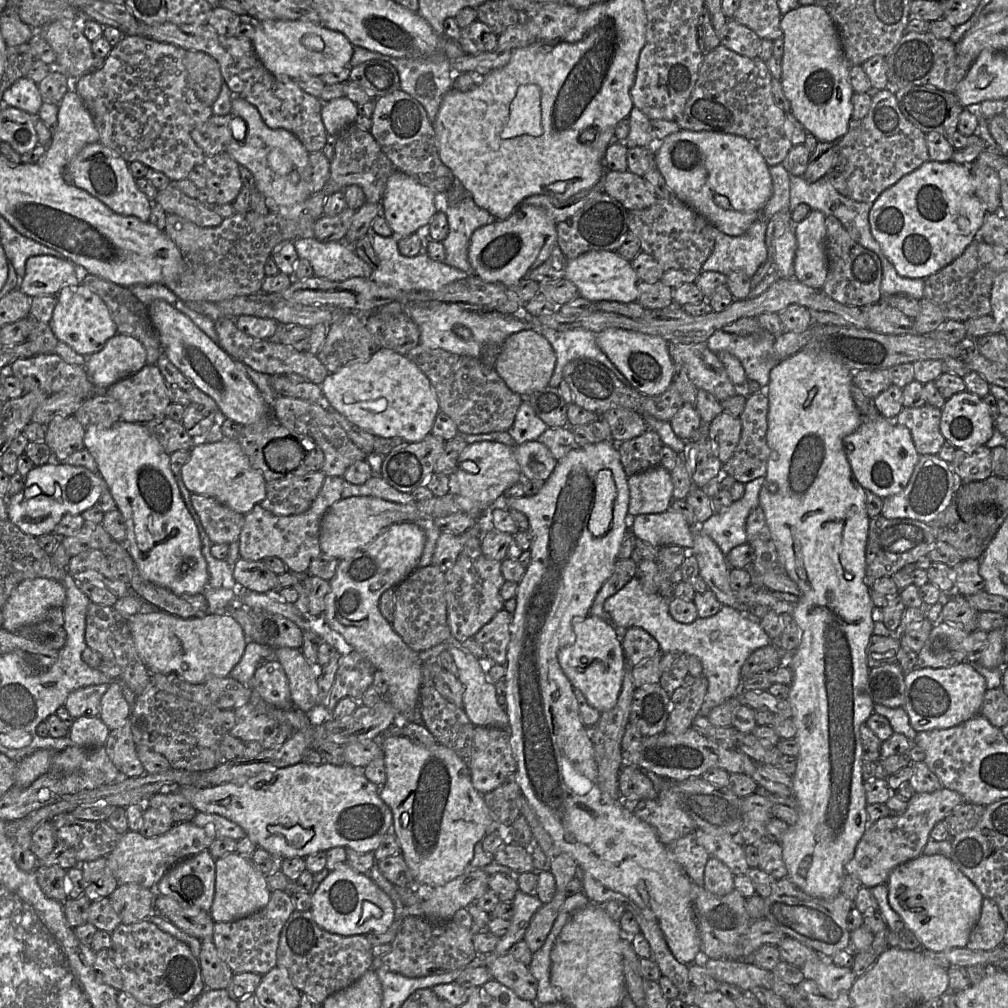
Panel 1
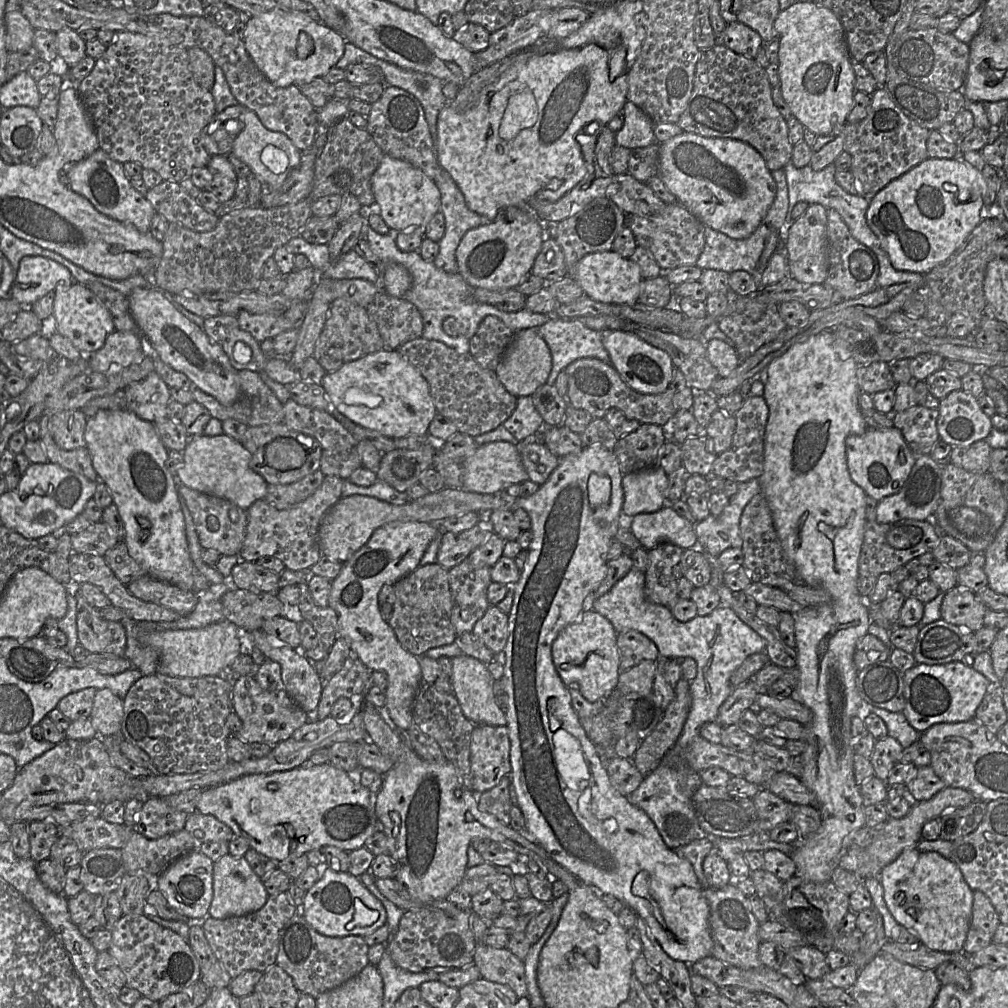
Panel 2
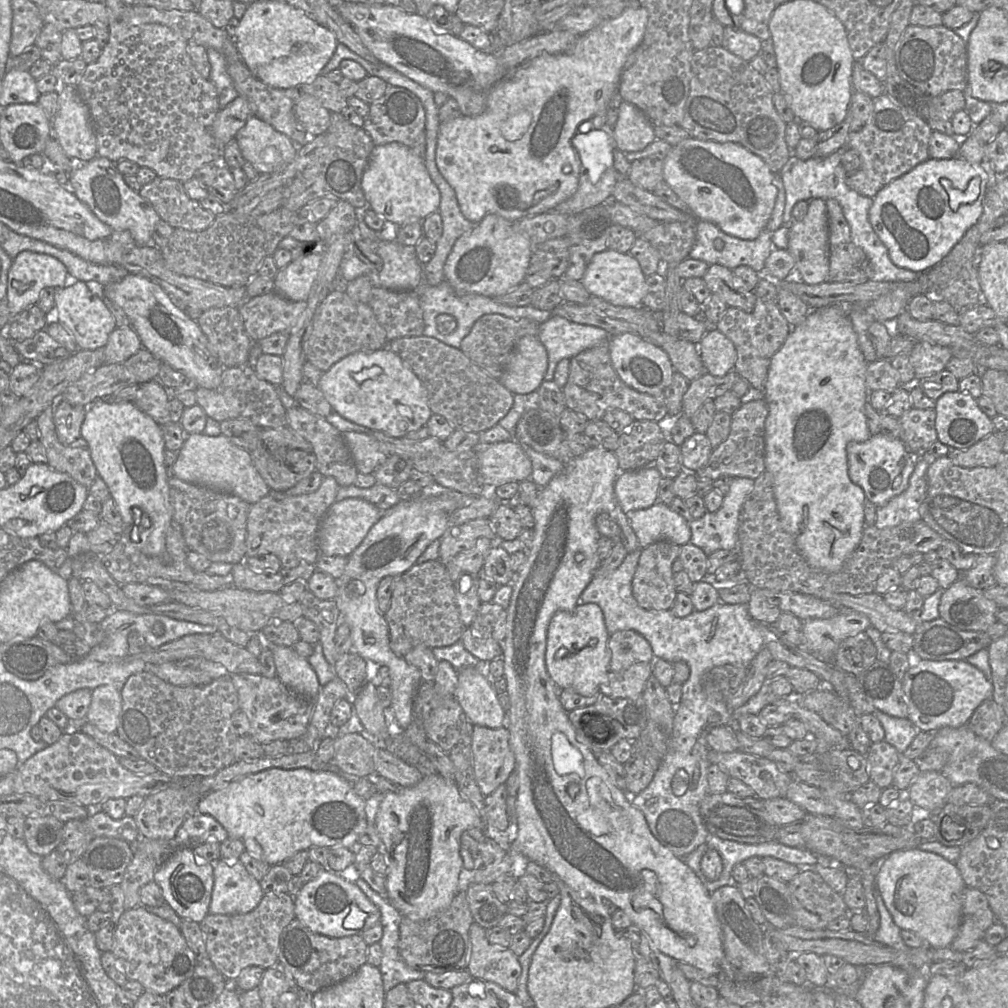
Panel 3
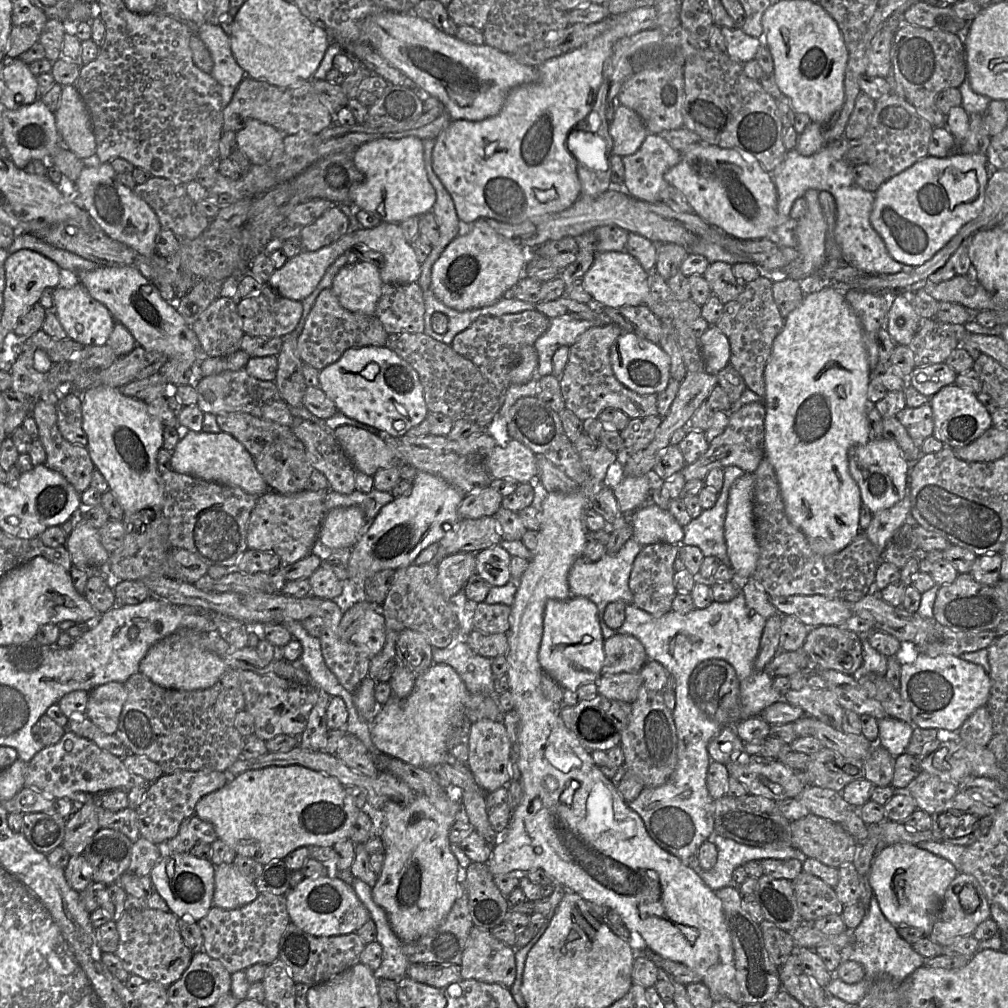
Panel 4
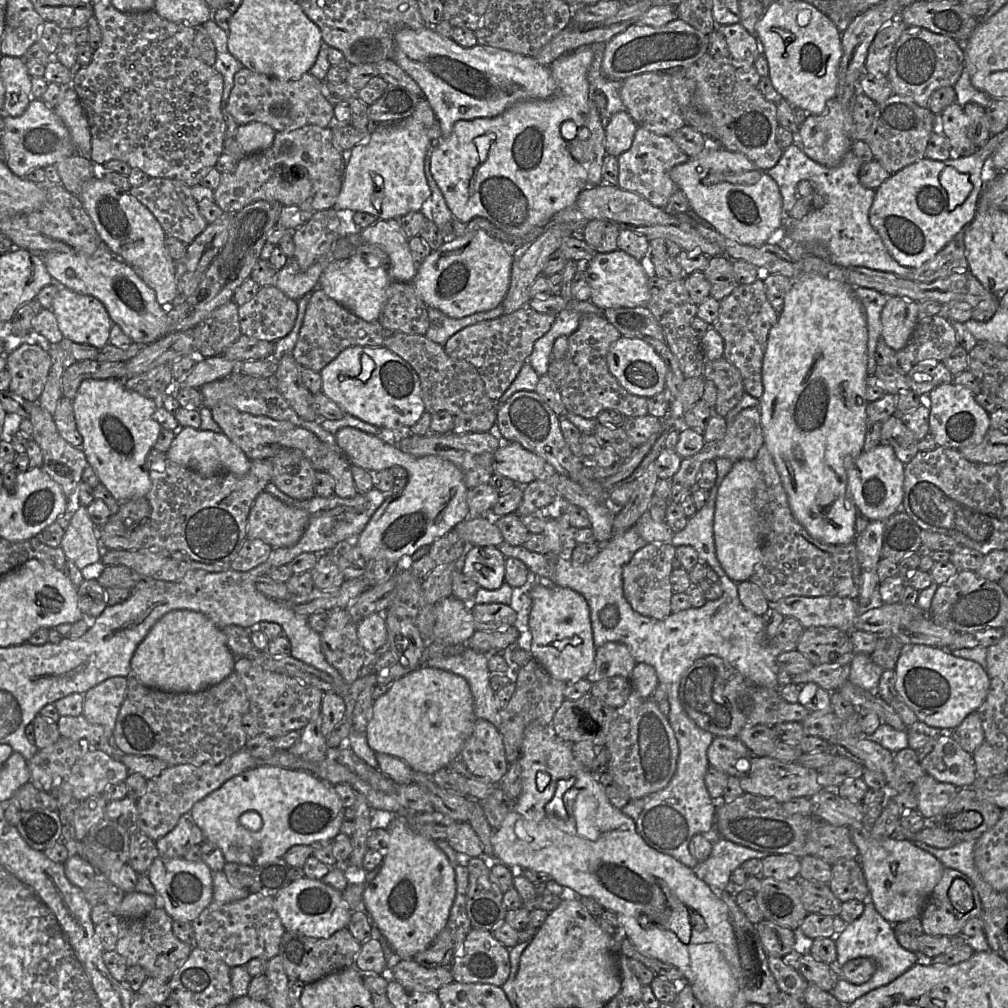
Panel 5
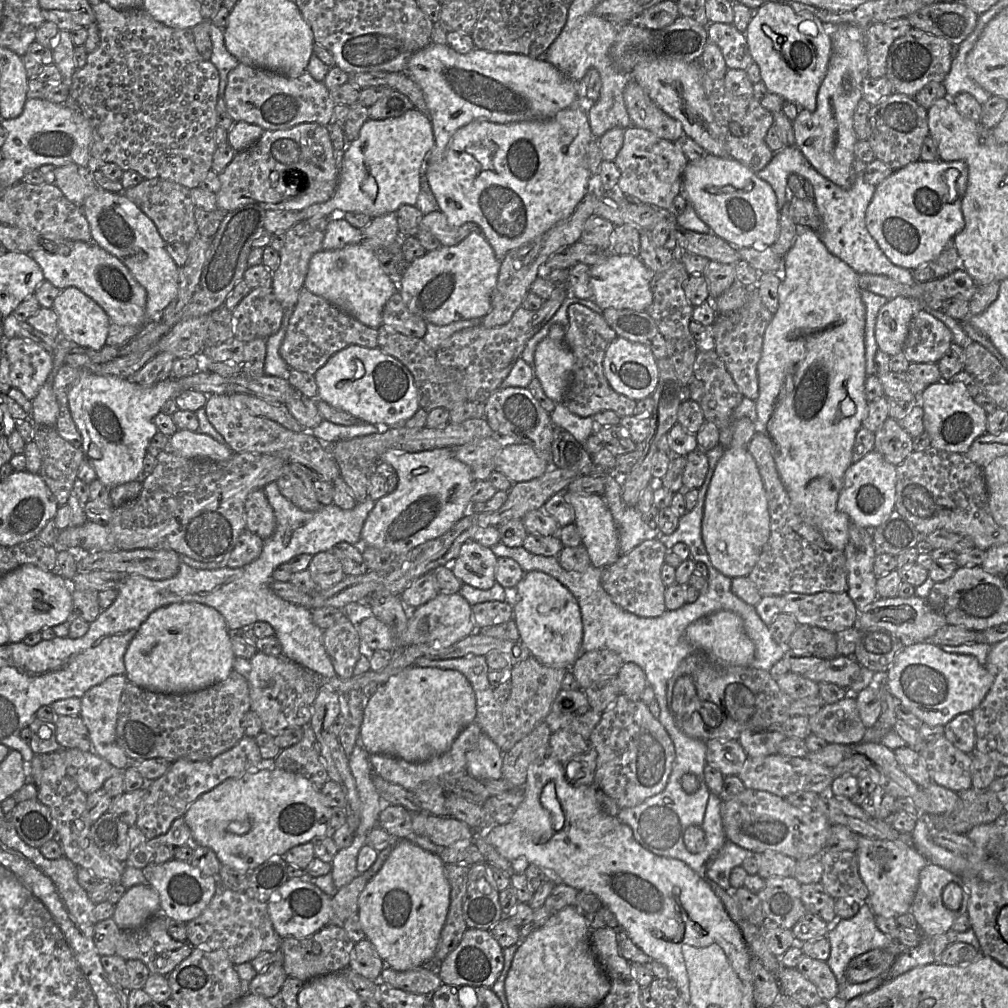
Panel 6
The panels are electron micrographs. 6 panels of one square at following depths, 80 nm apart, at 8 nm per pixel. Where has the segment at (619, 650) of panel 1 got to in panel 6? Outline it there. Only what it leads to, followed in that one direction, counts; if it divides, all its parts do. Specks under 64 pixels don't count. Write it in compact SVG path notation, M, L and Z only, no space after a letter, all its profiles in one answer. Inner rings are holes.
M540 572L524 574L512 592L513 620L520 640L529 649L531 656L554 668L570 670L581 656L583 625L581 611L574 595L553 577Z

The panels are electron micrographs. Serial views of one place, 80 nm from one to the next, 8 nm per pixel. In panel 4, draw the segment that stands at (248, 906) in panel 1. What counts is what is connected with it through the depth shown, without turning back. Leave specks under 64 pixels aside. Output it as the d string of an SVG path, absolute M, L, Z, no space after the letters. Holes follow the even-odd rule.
M233 864L215 866L212 905L225 910L241 908L259 895L254 883L248 881Z

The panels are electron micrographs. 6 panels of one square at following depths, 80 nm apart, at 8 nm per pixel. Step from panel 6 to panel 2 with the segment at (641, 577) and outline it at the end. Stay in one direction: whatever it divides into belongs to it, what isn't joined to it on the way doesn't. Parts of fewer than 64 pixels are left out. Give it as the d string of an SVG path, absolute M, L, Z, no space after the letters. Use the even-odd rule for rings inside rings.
M661 543L648 550L644 593L649 602L669 609L676 604L679 597L672 569L680 563L683 551L681 547L671 543Z

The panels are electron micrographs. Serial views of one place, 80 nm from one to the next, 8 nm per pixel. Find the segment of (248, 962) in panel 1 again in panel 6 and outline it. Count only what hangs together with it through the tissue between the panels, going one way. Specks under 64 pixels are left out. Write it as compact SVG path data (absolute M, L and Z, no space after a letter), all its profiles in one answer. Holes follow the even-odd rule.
M218 889L203 912L186 923L186 931L192 947L224 951L235 965L250 962L260 952L275 953L282 941L273 928L267 903L227 889Z

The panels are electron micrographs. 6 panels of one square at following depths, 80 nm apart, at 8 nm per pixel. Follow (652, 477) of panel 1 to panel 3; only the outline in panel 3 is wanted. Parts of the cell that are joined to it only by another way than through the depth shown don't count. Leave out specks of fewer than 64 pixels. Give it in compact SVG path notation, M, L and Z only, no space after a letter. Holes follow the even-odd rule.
M654 466L621 472L614 492L624 514L649 508L658 501L661 474Z

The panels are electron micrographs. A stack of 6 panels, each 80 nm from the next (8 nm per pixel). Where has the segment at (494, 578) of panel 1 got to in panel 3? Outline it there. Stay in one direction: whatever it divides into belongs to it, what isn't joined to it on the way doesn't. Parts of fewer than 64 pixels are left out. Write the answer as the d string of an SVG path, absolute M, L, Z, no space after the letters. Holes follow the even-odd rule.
M461 572L457 579L452 580L460 620L466 628L471 628L482 604L478 596L480 577L481 574Z

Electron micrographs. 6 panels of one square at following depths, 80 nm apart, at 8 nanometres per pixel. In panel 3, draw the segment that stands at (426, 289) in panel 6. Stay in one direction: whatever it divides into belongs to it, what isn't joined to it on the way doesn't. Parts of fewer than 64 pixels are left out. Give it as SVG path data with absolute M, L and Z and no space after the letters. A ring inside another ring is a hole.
M490 214L457 239L444 266L445 280L455 291L493 298L506 294L524 281L531 265L533 245L513 229L513 222L516 221Z

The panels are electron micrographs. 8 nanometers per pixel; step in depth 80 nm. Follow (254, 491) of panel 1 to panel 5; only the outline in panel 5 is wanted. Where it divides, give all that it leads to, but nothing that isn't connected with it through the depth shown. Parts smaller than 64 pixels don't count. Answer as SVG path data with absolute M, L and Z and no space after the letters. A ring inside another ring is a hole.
M184 427L175 435L166 456L171 462L204 477L211 477L219 473L242 476L248 473L251 463L246 454L222 432L201 431L190 427Z

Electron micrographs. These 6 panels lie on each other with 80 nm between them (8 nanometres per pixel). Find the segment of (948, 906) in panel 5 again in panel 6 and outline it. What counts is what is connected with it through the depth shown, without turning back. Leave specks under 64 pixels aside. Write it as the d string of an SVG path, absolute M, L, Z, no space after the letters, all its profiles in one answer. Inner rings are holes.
M929 863L919 874L919 884L910 913L916 919L923 936L945 934L960 915L966 914L968 898L969 891L960 876ZM952 882L963 889L963 901L958 910L946 908L942 899L944 888Z

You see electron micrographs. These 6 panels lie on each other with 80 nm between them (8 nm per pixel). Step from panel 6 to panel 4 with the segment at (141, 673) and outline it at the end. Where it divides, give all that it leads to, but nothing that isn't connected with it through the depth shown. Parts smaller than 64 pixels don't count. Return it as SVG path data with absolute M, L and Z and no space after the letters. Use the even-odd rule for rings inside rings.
M179 629L150 647L139 665L139 672L154 684L173 690L204 690L212 687L230 668L214 653L195 646L187 637L192 631Z

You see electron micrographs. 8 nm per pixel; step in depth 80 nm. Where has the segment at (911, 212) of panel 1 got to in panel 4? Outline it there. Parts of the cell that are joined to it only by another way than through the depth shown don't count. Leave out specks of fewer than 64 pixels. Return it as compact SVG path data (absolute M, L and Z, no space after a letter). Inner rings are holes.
M957 152L947 158L927 155L901 173L886 180L874 193L870 223L883 240L890 256L899 263L918 267L931 259L983 208L989 178L987 155Z

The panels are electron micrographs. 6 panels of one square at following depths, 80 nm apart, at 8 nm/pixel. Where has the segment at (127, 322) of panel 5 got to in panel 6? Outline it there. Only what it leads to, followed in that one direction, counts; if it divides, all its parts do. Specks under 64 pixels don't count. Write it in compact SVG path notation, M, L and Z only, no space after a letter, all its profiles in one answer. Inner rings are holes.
M53 234L43 240L57 244L55 253L38 247L28 253L41 267L45 280L63 290L76 287L91 297L107 313L112 323L141 327L146 322L147 292L129 269L95 242L71 241Z

